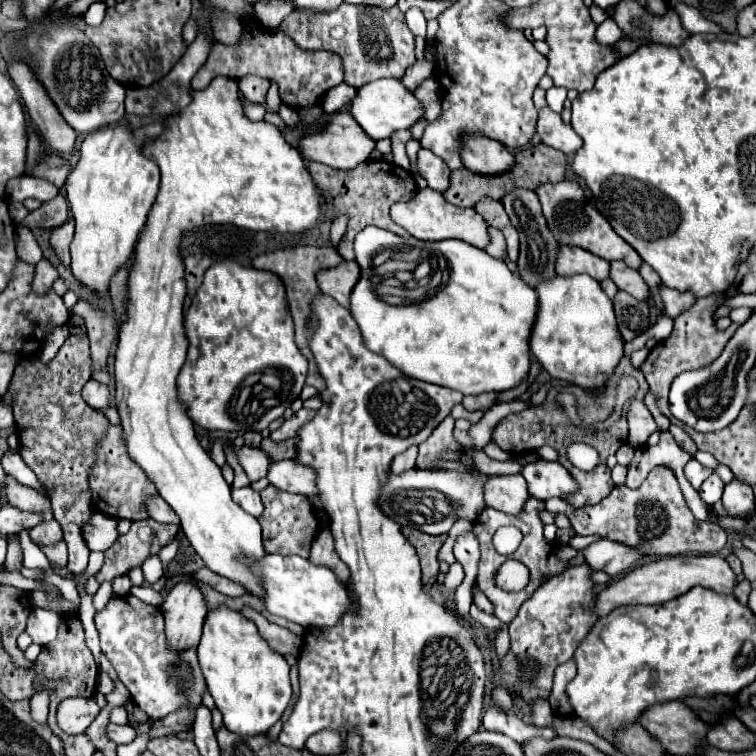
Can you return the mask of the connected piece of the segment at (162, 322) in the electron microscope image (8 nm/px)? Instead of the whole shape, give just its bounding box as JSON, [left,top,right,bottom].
[114,77,324,595]

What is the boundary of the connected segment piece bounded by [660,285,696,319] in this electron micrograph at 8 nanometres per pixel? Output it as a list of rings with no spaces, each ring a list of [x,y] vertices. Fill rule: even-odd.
[[[660,287],[660,295],[664,301],[664,311],[666,315],[670,315],[672,319],[678,317],[684,309],[690,309],[690,305],[696,303],[694,293],[682,293],[678,289],[670,289],[670,287]]]

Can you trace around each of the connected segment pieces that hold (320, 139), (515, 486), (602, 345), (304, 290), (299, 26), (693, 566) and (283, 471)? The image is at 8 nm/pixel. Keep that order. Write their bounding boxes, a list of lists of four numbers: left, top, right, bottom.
[[302,109,376,169],[484,475,530,515],[530,275,624,393],[252,247,344,391],[280,3,414,87],[596,555,738,617],[268,459,318,497]]

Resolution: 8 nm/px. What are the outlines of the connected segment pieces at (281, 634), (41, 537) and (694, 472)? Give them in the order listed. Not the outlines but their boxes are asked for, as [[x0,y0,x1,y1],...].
[[242,609,302,657],[30,519,62,545],[684,459,712,489]]

